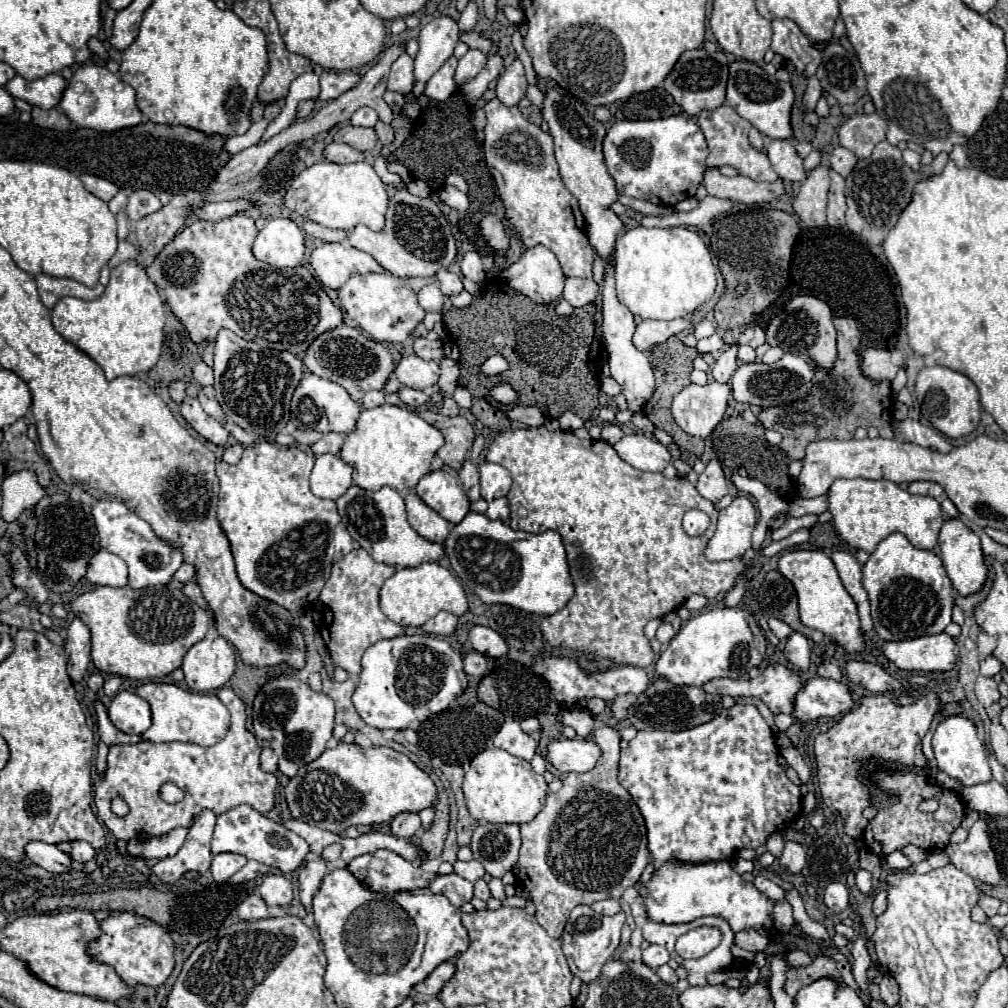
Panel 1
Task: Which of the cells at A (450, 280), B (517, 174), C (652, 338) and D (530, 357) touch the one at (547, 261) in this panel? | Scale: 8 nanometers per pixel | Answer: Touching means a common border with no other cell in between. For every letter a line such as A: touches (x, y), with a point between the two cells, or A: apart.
A: apart
B: touches (553, 254)
C: apart
D: touches (523, 294)

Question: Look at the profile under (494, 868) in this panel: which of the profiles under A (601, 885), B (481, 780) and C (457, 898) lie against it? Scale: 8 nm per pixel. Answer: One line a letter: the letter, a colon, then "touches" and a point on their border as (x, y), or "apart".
A: touches (520, 847)
B: touches (500, 823)
C: apart

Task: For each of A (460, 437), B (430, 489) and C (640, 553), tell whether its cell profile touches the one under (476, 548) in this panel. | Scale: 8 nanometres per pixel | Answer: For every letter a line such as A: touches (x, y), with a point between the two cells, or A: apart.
A: apart
B: touches (461, 520)
C: touches (566, 560)

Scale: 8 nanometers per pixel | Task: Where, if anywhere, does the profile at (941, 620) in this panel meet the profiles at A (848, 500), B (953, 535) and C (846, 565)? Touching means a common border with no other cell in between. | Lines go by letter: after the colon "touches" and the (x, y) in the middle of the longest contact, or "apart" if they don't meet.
A: touches (907, 540)
B: touches (944, 569)
C: touches (868, 597)

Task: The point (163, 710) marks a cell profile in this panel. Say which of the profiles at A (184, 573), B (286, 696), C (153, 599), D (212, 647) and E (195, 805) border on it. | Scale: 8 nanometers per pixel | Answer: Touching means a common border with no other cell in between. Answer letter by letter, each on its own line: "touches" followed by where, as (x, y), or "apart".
A: apart
B: apart
C: touches (151, 680)
D: touches (197, 692)
E: touches (195, 743)

